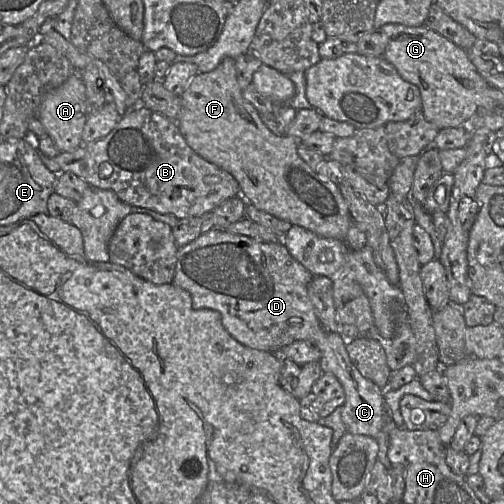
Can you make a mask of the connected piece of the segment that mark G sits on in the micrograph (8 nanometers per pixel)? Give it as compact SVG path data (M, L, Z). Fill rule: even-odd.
M385 24L377 30L388 38L383 57L396 68L405 81L419 88L424 117L438 129L467 125L477 112L491 110L498 106L496 101L488 96L488 87L492 86L479 74L465 49L424 25L409 27L402 24Z

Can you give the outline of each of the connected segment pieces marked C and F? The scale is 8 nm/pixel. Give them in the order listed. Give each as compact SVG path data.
M323 330L320 338L313 345L321 353L318 363L323 373L333 374L344 390L345 402L342 406L341 417L346 431L367 435L377 440L377 435L385 423L385 399L382 390L371 380L363 377L353 365L341 335Z
M226 57L214 70L196 74L180 99L181 110L176 124L187 144L201 158L230 173L239 184L240 197L247 203L318 236L341 241L345 239L354 221L339 186L312 170L298 156L298 139L291 136L276 136L264 125L260 114L242 96L234 58Z

